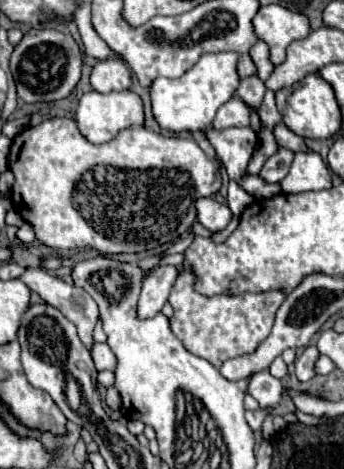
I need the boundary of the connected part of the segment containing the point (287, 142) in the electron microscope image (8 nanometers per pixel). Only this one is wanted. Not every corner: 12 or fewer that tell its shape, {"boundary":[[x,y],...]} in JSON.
{"boundary":[[277,124],[273,134],[281,146],[293,152],[309,150],[305,140],[285,124]]}

